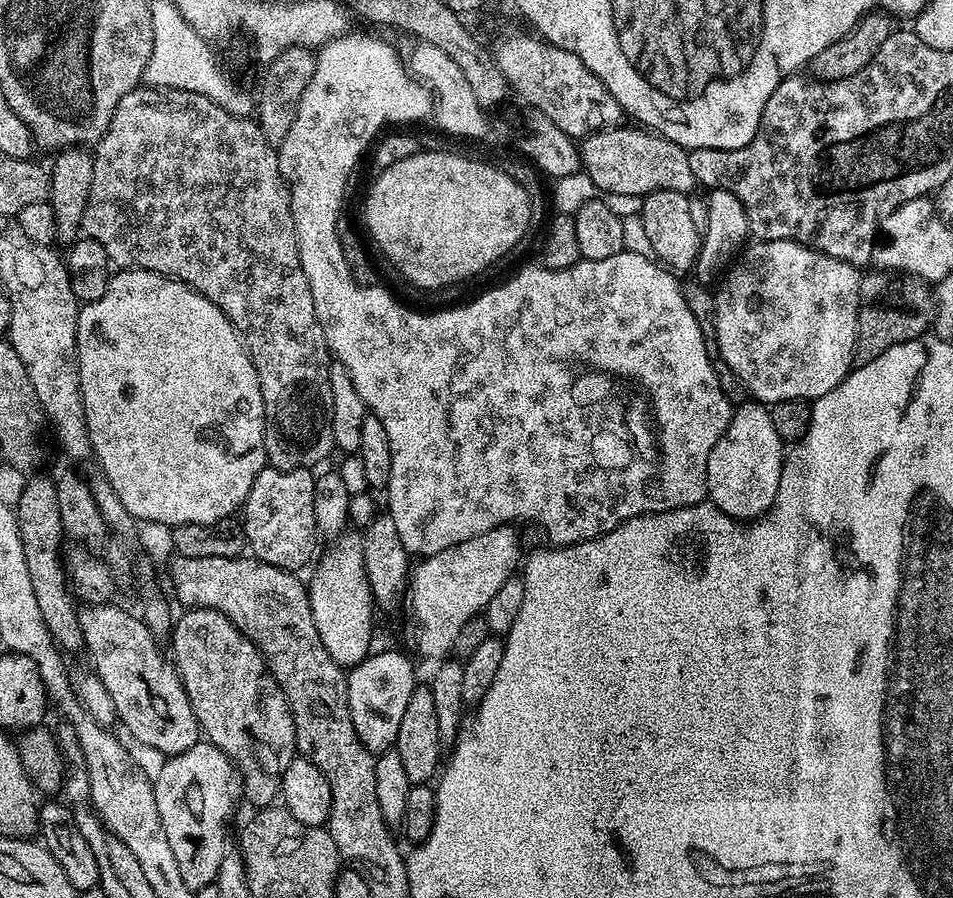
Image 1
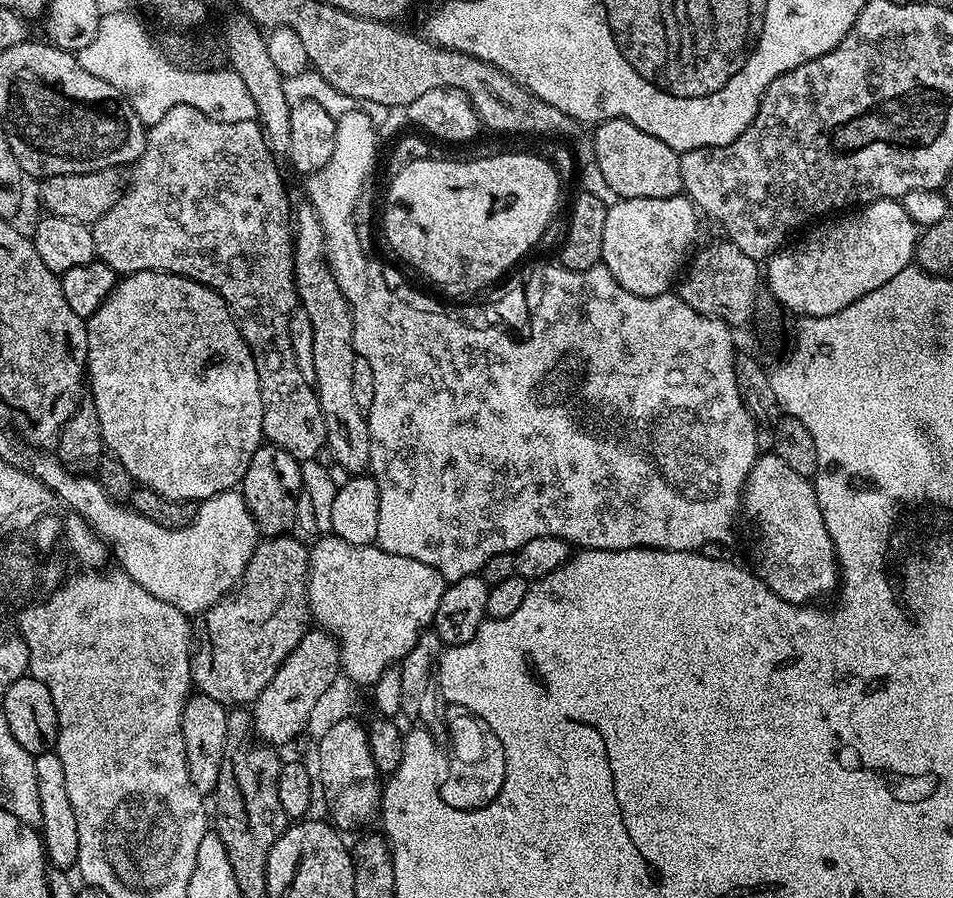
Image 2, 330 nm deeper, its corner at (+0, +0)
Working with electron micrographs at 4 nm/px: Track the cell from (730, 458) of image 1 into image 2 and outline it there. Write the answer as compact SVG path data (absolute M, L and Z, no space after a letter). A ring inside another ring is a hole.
M775 451L757 455L748 481L744 485L742 502L743 519L752 523L752 532L756 535L756 576L767 588L774 590L778 598L791 604L811 605L819 596L827 592L835 593L840 583L840 566L836 562L834 542L830 538L830 530L826 530L826 522L822 518L822 510L818 506L816 485L811 479L797 474L791 466L786 466Z

